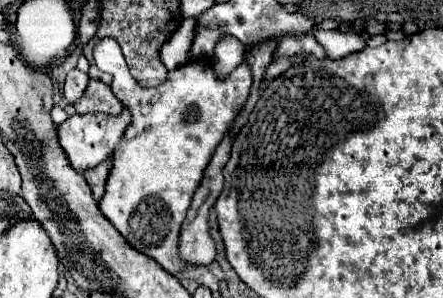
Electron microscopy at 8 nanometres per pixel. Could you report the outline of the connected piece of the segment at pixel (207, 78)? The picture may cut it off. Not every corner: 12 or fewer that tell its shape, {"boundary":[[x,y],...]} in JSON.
{"boundary":[[115,39],[93,59],[133,113],[99,209],[179,275],[199,177],[249,97],[241,63],[139,89]]}

